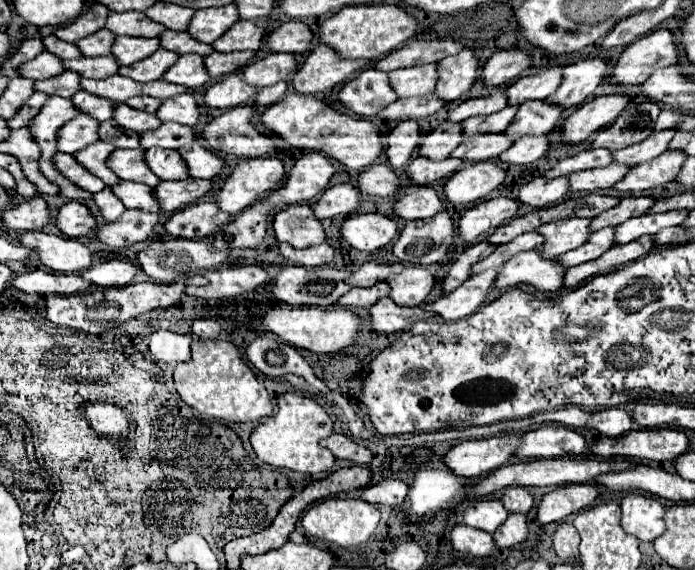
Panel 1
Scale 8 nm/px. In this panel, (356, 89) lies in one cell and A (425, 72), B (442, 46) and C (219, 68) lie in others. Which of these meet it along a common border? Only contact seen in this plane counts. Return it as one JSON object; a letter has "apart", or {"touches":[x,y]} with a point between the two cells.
{"A":{"touches":[391,87]},"B":{"touches":[378,69]},"C":"apart"}

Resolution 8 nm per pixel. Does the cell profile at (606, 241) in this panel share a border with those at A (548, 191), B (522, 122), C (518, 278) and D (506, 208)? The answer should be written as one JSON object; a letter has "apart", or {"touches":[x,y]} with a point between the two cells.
{"A":"apart","B":"apart","C":{"touches":[559,265]},"D":"apart"}

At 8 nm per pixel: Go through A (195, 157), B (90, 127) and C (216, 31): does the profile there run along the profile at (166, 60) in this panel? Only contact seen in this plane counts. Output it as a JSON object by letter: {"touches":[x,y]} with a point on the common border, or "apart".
{"A":"apart","B":"apart","C":"apart"}

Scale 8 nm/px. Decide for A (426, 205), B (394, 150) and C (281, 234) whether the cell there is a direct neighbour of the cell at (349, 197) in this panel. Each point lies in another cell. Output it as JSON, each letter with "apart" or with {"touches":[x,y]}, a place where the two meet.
{"A":"apart","B":"apart","C":{"touches":[314,214]}}

